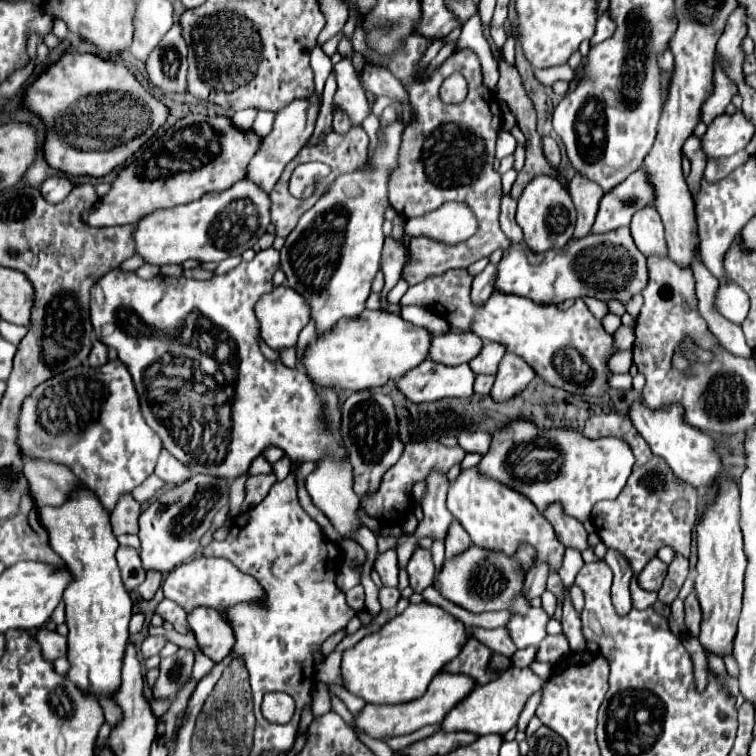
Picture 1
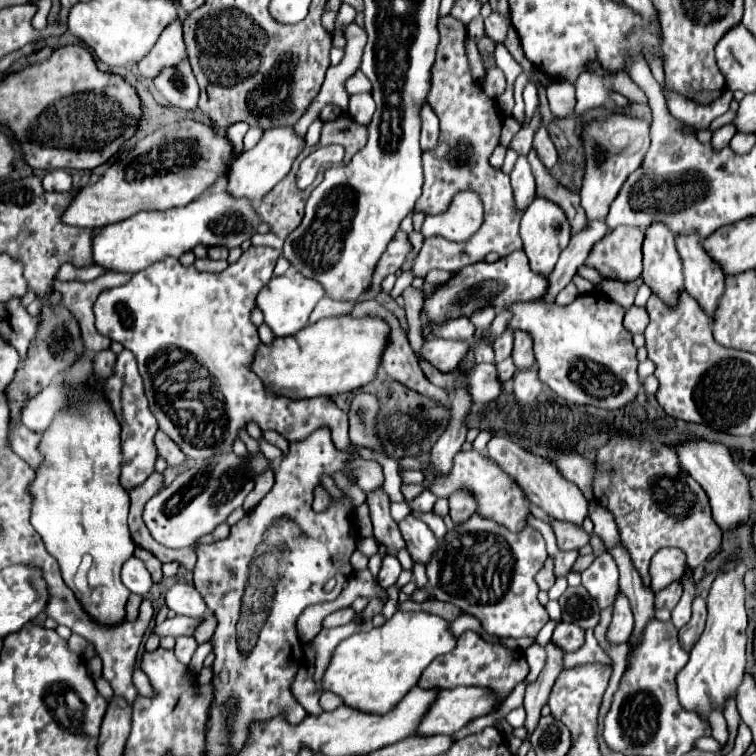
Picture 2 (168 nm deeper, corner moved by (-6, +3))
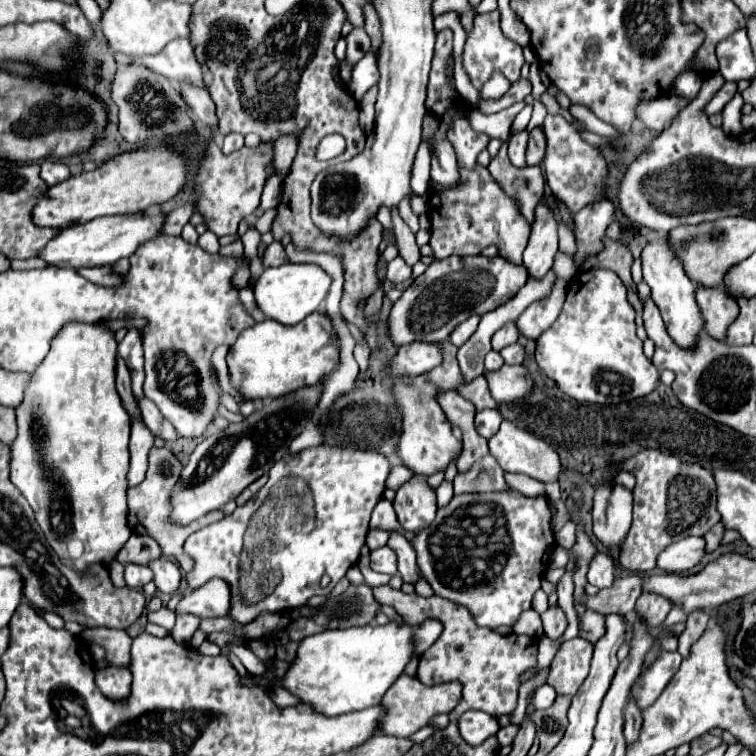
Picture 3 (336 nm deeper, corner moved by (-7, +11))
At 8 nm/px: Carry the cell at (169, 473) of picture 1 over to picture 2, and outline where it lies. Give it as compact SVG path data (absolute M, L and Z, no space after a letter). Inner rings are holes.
M161 430L155 436L155 446L157 446L159 454L165 458L167 466L181 466L185 462L185 454L181 452L181 448L169 436L165 436Z

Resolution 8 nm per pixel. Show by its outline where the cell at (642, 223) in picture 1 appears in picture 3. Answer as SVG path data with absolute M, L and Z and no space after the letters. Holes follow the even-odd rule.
M658 238L654 242L648 242L648 246L642 252L642 272L644 272L644 280L652 288L650 298L658 306L670 338L682 350L696 348L696 340L698 340L702 326L704 326L702 316L700 316L700 308L694 298L696 284L692 284L692 280L688 280L684 268L680 268L680 260L678 260L678 256L674 256L674 250L666 238Z

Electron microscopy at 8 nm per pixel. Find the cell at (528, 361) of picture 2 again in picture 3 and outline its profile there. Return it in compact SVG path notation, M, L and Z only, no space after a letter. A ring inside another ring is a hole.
M556 278L554 286L552 286L552 292L530 304L518 318L516 326L518 330L528 336L528 338L538 338L546 328L552 326L552 322L558 318L558 314L562 312L562 304L566 300L566 294L568 294L568 282L564 278Z

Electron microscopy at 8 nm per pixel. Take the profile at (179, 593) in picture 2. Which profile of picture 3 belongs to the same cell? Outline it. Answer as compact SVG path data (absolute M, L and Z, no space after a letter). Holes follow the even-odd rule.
M160 556L156 560L150 560L148 562L148 568L154 572L154 582L156 582L156 588L164 594L174 594L180 586L180 568L178 564L174 564L172 560Z

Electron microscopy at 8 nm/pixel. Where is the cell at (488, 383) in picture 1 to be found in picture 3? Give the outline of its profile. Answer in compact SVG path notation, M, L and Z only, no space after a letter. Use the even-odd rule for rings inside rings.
M510 344L500 350L500 356L506 364L522 364L524 362L524 346L522 344Z

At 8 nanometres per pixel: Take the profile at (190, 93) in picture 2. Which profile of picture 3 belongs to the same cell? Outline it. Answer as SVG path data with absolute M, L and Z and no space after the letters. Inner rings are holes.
M182 84L182 86L180 86L180 92L182 92L186 104L190 106L190 112L192 112L200 122L204 122L208 128L212 128L214 132L218 132L216 106L214 106L210 94L204 92L204 90L192 88L190 84Z

